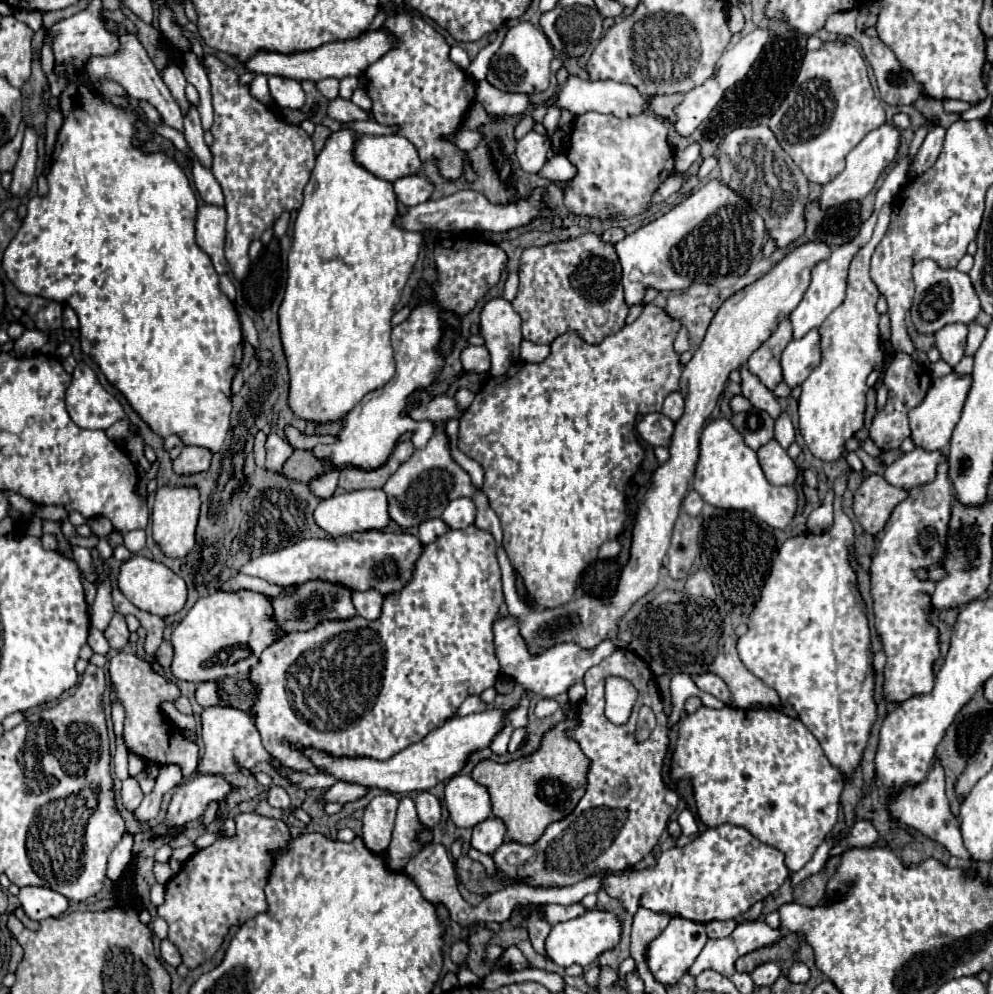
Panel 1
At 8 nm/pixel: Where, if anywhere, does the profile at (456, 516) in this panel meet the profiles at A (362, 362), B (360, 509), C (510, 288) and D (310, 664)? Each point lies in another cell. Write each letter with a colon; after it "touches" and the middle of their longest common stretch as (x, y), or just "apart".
A: apart
B: apart
C: apart
D: touches (461, 528)

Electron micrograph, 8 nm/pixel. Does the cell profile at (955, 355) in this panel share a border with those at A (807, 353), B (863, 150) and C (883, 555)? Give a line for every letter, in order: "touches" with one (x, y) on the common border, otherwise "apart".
A: apart
B: apart
C: apart

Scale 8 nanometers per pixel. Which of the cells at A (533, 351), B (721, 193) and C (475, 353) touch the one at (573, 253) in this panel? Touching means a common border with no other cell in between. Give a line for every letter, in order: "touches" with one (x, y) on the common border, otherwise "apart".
A: touches (535, 342)
B: touches (620, 275)
C: apart

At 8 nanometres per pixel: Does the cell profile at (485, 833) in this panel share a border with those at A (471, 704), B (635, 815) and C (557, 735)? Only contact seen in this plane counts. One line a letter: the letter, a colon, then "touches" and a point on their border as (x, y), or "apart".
A: apart
B: touches (499, 845)
C: touches (503, 822)

